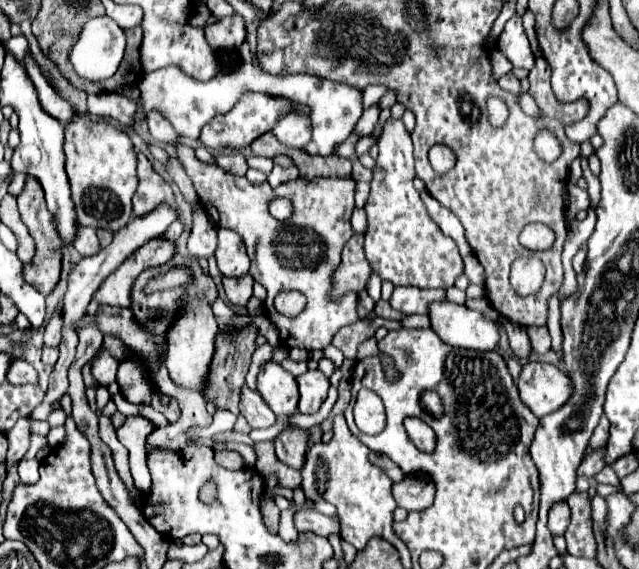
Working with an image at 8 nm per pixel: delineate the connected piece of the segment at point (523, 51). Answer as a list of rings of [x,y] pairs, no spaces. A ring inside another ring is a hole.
[[[512,16],[500,38],[498,38],[498,48],[508,56],[508,60],[516,66],[516,68],[524,68],[524,70],[532,70],[535,65],[535,58],[531,50],[530,43],[524,28],[522,28],[522,20],[518,16]]]

